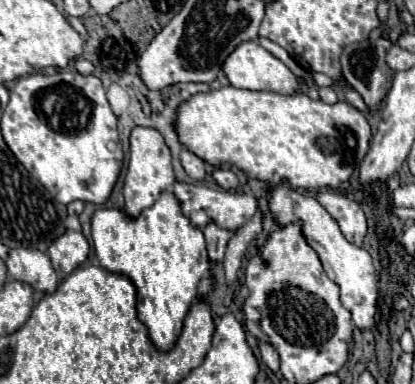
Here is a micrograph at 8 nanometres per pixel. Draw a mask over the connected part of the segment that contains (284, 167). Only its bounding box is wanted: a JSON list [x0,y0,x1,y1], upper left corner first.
[177,86,371,190]

